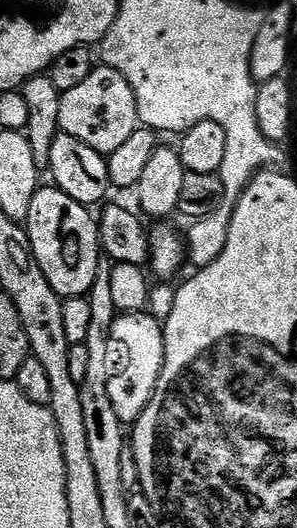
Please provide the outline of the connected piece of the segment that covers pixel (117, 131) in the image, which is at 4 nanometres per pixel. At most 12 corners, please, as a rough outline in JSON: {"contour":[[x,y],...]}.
{"contour":[[95,66],[61,92],[61,134],[109,157],[140,130],[136,93]]}

